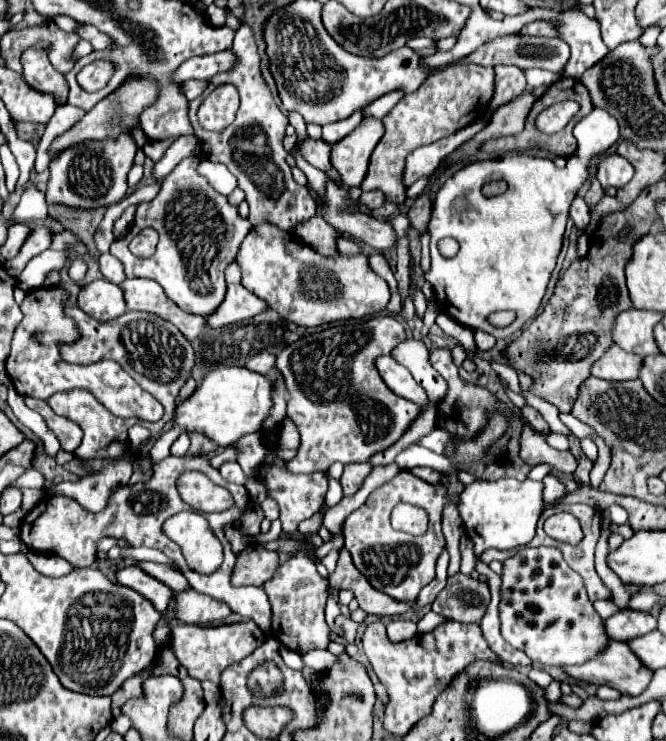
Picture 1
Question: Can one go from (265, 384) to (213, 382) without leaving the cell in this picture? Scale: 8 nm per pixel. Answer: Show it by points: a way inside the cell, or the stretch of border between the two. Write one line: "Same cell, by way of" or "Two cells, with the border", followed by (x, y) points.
Same cell, by way of (255, 377)

